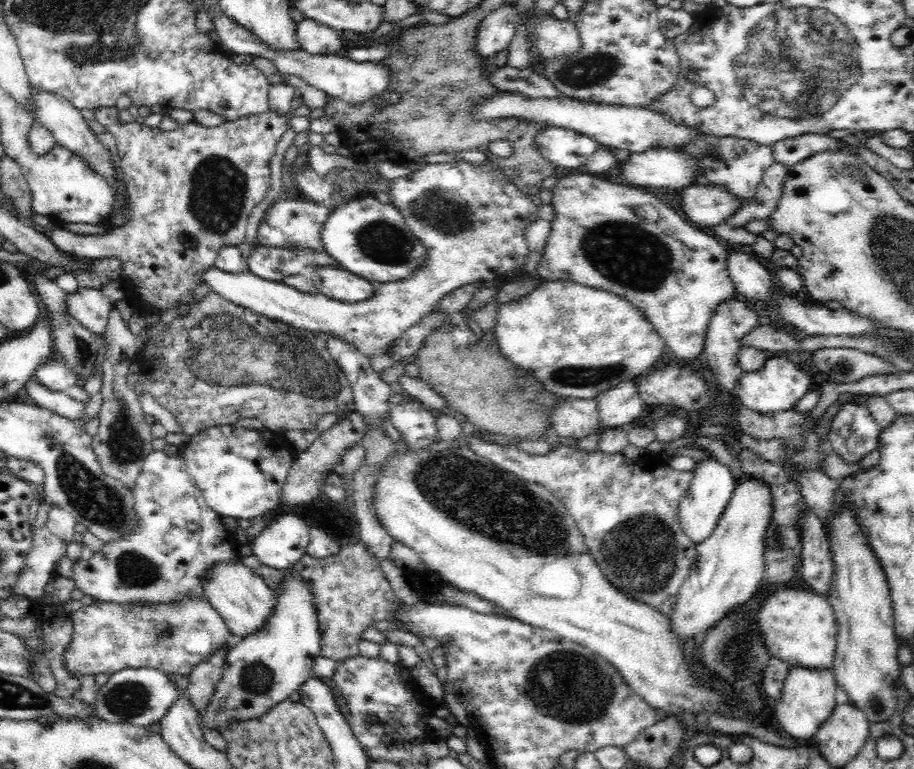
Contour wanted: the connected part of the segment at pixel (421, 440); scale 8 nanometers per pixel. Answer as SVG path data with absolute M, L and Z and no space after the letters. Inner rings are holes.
M413 397L399 401L390 412L391 423L411 448L424 448L436 440L437 413Z

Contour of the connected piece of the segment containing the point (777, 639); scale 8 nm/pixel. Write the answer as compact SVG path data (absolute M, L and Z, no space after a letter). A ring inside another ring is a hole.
M793 587L792 590L776 590L768 594L762 600L764 610L760 610L760 626L764 626L764 638L768 638L768 650L772 650L772 656L779 658L792 666L803 668L829 668L832 664L835 652L836 621L832 607L827 598L818 596L814 591L808 592L808 587Z

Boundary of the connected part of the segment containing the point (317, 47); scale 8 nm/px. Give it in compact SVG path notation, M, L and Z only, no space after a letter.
M310 19L295 23L296 41L310 54L326 54L342 49L341 32Z

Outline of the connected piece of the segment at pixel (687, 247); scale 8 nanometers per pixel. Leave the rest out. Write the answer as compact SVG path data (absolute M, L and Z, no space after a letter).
M581 171L558 180L551 191L551 204L556 215L551 222L550 237L538 263L537 274L545 281L570 281L627 299L654 325L664 339L665 347L670 348L678 360L696 362L704 346L708 322L718 304L732 298L742 300L726 272L727 254L716 237L688 226L650 187L634 191L619 188L610 181Z

